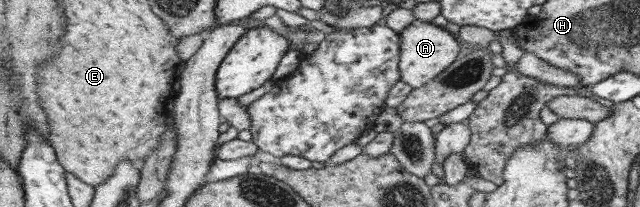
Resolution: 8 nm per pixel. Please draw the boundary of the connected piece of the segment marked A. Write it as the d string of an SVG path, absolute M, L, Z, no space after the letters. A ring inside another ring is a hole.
M415 21L410 27L401 31L401 37L401 80L413 89L420 89L432 83L463 54L464 44L459 38L453 36L450 31L437 27L431 22Z

